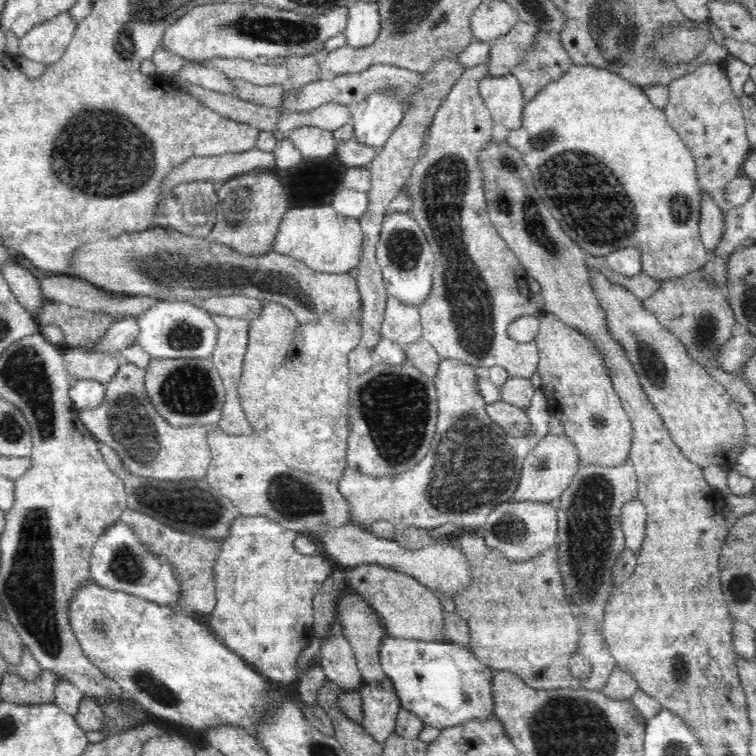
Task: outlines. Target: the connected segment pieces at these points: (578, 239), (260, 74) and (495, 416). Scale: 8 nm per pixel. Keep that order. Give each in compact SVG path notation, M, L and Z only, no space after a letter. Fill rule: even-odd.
M574 65L563 74L558 80L547 84L538 94L525 104L523 110L523 122L520 128L510 131L507 142L516 150L522 153L522 158L526 161L533 175L533 185L537 193L540 194L546 206L550 209L552 216L558 220L567 236L580 246L583 252L592 256L608 256L612 252L622 250L622 248L638 248L642 252L642 270L648 276L655 279L673 279L688 275L690 272L699 270L708 260L707 251L701 240L699 233L700 206L702 204L702 188L698 181L697 165L694 155L690 151L682 138L670 127L665 112L650 103L646 93L640 86L633 85L624 77L610 72L605 68L598 68L592 65ZM570 154L582 154L586 160L572 160L572 162L582 162L582 166L564 168L564 162L568 160Z
M217 58L204 61L202 66L211 66L231 79L245 80L256 86L285 86L289 72L287 65L256 64L253 60Z
M502 400L486 404L486 412L492 422L500 425L508 435L514 437L528 436L532 426L524 409Z

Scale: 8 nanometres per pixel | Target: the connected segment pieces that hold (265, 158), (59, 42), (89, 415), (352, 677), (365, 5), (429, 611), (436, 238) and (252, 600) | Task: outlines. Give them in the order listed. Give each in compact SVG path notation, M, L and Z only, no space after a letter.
M254 148L239 153L226 153L220 156L192 156L174 168L170 176L163 179L162 195L165 196L178 184L184 182L210 182L215 185L224 184L229 179L243 173L266 172L275 168L276 157L273 152L263 152Z
M69 11L62 12L19 38L20 52L28 60L45 65L54 64L60 60L72 40L76 27L77 22L72 20Z
M121 362L118 370L106 386L105 397L98 408L79 410L78 416L98 442L113 448L122 459L126 470L140 477L175 481L182 479L202 480L207 475L211 461L211 450L207 441L210 427L193 424L190 426L174 427L158 411L150 401L145 388L146 369L136 364Z
M340 634L326 637L320 644L318 662L327 680L346 691L358 690L364 684L352 644Z
M356 1L349 7L345 37L352 48L372 44L381 32L380 9L377 2Z
M360 565L358 568L343 568L349 587L360 594L379 615L387 636L399 639L420 639L447 642L444 632L444 608L430 589L418 583L409 574L392 567Z
M482 63L479 65L471 66L464 71L464 74L460 76L460 80L454 84L450 92L450 96L446 96L444 103L437 110L435 120L432 126L432 136L430 136L430 142L428 142L428 151L424 156L419 157L413 168L410 178L408 178L409 195L411 198L411 215L414 220L418 222L420 228L427 236L427 242L430 244L433 253L435 254L435 267L432 279L431 291L427 294L427 297L421 302L419 306L419 314L421 315L421 327L423 330L423 339L427 340L439 354L441 360L444 359L458 359L466 364L474 366L483 366L484 368L490 368L491 366L502 366L507 371L510 377L530 379L537 372L538 368L538 347L532 340L528 343L520 343L512 340L507 333L508 326L511 322L514 322L517 318L526 315L539 315L544 313L546 303L543 302L542 296L538 298L532 298L531 293L524 282L527 276L526 271L520 261L517 259L515 253L506 245L506 242L499 236L497 229L491 223L488 216L487 204L484 194L484 175L482 175L482 164L479 164L478 155L479 152L484 150L486 144L492 142L494 123L491 118L488 108L485 106L483 98L479 93L479 84L482 78L488 75L488 64Z
M238 515L232 521L229 536L222 544L216 566L212 568L217 602L210 620L206 622L223 646L271 682L284 685L298 681L307 671L306 668L297 668L298 656L308 646L308 628L312 626L314 618L314 598L335 569L323 554L308 556L298 552L294 546L298 534L300 532L284 528L264 515Z

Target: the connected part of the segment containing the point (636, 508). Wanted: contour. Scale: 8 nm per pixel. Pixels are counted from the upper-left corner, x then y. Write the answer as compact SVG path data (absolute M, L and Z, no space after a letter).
M628 501L625 507L622 507L619 518L625 536L625 546L636 554L642 546L644 532L646 532L646 508L644 506L642 501Z

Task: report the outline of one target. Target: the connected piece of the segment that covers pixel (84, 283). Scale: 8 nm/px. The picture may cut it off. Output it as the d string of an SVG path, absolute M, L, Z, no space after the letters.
M58 273L40 278L39 285L42 291L42 296L47 300L64 302L74 307L88 309L88 311L92 312L108 313L114 317L114 320L124 319L129 316L136 317L142 314L142 312L150 310L152 306L156 306L158 302L163 301L162 299L153 296L119 297L119 295L100 289L96 285L89 283L87 280L78 277L71 277L69 274L65 275Z

